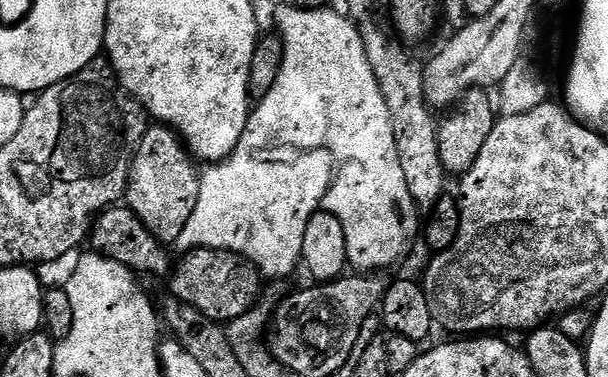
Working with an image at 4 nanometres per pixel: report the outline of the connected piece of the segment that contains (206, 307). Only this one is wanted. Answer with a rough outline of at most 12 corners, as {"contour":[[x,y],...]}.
{"contour":[[192,249],[170,296],[228,323],[260,300],[261,274],[225,249]]}

